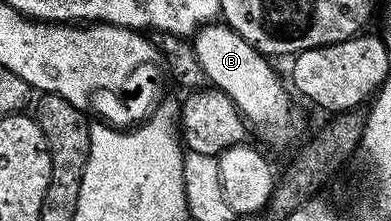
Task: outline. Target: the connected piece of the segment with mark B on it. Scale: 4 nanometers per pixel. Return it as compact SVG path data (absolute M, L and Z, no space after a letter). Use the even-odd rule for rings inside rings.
M222 21L199 28L193 36L197 61L205 69L207 83L216 91L224 91L231 98L240 115L271 143L283 147L303 131L303 119L291 100L288 84L271 68L272 60L261 54L245 37ZM287 87L288 91L287 92ZM255 126L255 127L254 127Z

